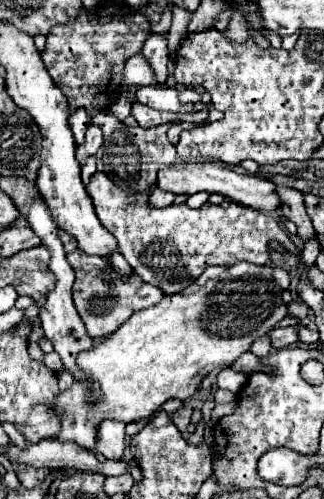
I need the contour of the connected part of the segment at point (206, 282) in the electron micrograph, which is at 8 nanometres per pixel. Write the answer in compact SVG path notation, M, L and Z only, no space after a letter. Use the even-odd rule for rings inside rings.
M237 262L233 266L209 266L189 288L173 296L163 296L157 306L139 310L137 314L133 314L133 318L129 318L129 322L125 322L125 326L121 326L121 330L113 332L111 338L101 340L89 352L81 352L77 356L79 368L91 374L89 382L99 382L105 396L95 404L89 404L89 382L75 382L71 390L59 394L55 410L61 418L61 432L57 440L71 440L87 450L95 450L95 436L101 420L113 418L121 422L133 422L157 412L161 404L171 398L191 398L199 388L201 380L211 370L231 366L243 352L251 348L257 338L273 330L277 322L285 316L287 306L281 300L281 288L273 280L271 266L255 266L251 262Z

